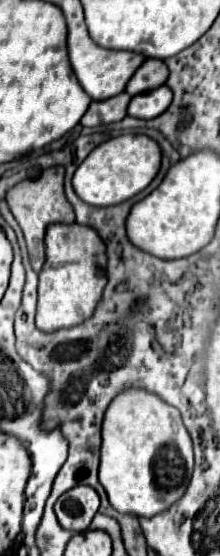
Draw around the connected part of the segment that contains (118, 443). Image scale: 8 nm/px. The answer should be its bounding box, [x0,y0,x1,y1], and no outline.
[100,389,192,517]

